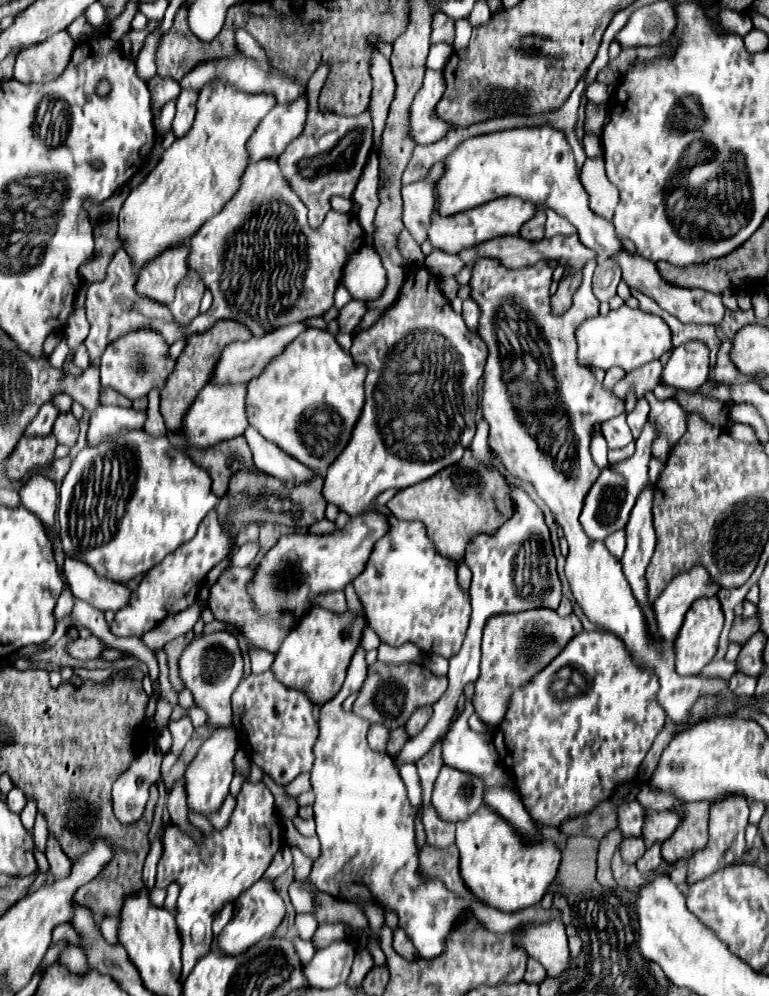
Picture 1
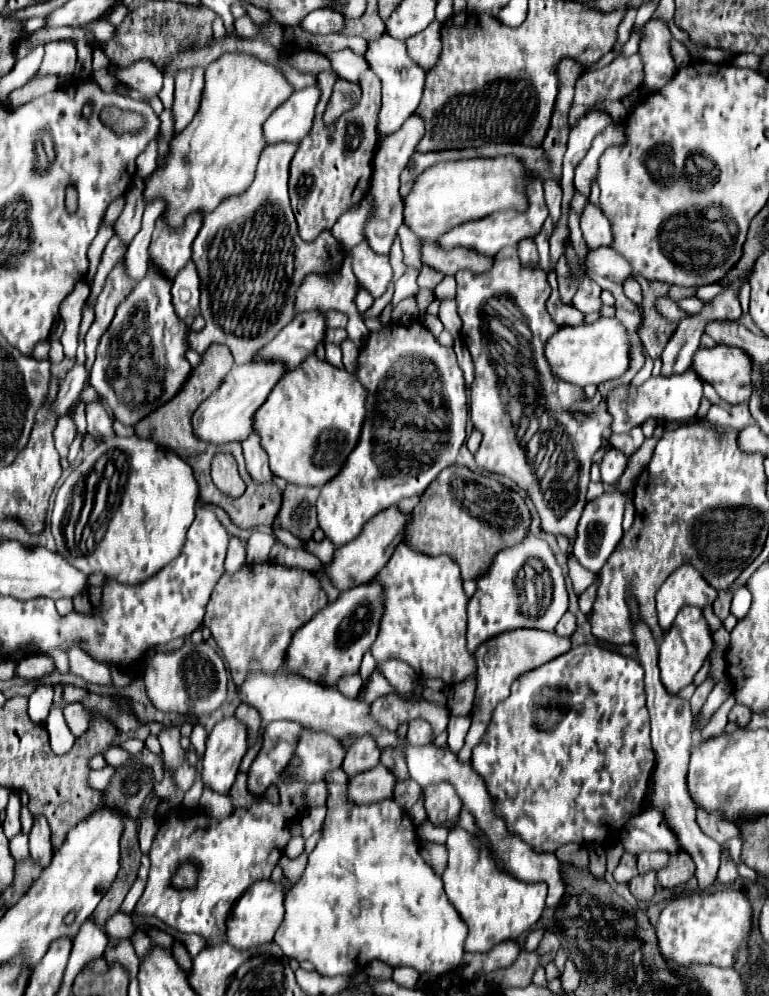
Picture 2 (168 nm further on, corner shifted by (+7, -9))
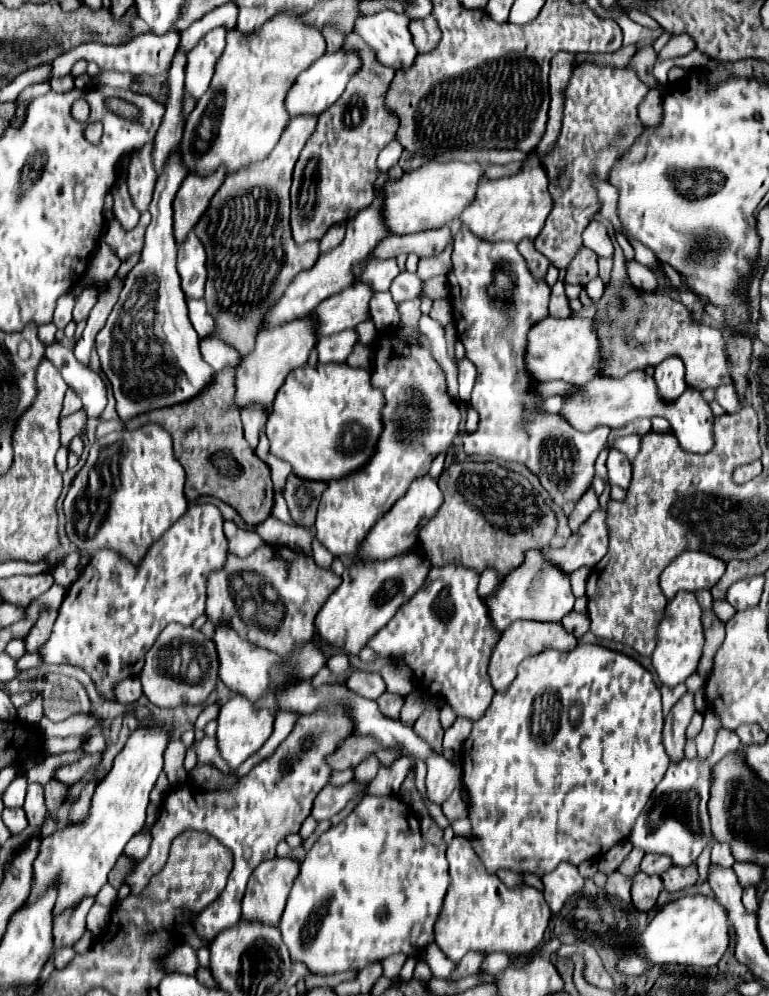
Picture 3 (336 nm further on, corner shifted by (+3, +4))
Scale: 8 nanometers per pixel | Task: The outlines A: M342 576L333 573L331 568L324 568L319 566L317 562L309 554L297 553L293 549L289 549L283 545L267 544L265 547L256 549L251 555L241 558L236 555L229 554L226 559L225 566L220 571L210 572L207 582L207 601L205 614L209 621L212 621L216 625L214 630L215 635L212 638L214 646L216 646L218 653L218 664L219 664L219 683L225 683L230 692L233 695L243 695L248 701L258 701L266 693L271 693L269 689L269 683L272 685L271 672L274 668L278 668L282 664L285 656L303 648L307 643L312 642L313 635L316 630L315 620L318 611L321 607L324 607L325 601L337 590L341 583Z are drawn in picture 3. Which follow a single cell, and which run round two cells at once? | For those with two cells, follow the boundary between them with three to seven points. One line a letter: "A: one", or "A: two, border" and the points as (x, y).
A: two, border (216, 626), (228, 625), (243, 638), (266, 649), (276, 651), (283, 658)

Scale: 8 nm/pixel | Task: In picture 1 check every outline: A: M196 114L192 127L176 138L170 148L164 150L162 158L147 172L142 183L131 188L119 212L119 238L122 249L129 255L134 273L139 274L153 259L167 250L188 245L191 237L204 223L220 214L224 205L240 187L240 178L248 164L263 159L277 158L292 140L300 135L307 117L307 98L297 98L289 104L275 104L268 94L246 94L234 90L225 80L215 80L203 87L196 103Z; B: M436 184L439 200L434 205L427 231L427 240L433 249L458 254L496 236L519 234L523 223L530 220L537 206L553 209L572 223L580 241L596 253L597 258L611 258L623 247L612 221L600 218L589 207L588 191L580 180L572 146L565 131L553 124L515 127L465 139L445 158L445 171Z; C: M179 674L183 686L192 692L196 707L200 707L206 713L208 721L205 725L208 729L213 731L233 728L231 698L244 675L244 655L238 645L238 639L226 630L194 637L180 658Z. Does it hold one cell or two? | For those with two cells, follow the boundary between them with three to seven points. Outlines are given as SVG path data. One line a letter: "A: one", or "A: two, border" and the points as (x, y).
A: two, border (275, 104), (259, 121), (246, 141), (247, 161), (249, 163)
B: two, border (437, 201), (438, 210), (445, 215), (478, 206), (506, 194), (519, 196), (536, 206)
C: one

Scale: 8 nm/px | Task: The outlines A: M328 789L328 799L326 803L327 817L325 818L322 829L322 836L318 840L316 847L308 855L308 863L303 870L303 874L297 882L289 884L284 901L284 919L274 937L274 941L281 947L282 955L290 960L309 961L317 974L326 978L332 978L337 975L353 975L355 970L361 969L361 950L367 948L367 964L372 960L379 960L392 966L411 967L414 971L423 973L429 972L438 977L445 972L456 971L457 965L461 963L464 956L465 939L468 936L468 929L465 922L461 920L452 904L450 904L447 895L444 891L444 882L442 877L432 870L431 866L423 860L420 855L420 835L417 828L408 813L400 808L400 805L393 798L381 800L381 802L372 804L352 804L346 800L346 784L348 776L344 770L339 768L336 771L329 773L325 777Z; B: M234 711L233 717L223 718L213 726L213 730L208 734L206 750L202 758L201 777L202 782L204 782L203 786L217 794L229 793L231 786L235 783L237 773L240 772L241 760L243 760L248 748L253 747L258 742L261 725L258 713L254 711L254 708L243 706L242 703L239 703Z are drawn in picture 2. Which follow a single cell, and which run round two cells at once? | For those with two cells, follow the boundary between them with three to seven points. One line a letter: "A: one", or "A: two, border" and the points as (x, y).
A: one
B: two, border (233, 716), (240, 719), (248, 727), (250, 746)

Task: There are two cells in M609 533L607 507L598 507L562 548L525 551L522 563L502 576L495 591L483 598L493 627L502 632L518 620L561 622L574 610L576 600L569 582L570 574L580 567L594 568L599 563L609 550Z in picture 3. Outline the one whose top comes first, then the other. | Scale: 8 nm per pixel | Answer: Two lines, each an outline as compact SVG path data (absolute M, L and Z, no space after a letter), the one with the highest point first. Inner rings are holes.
M598 507L579 530L572 533L566 545L560 549L548 548L546 560L566 574L580 567L594 568L609 550L609 533L607 507Z
M548 548L527 550L524 560L502 576L502 581L491 595L483 598L489 619L497 631L502 632L509 624L518 620L561 622L565 615L574 610L575 595L569 582L570 574L563 573L558 566L546 560Z

